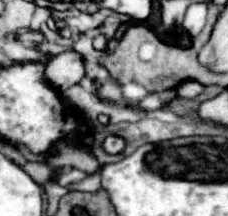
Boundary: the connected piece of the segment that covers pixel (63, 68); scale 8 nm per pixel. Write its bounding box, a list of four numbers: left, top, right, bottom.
[45,50,85,90]

